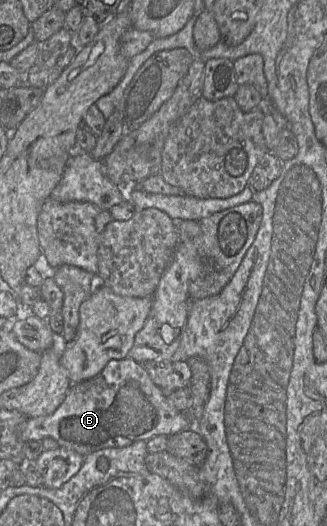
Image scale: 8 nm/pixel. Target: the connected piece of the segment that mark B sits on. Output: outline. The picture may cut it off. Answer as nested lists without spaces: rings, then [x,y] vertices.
[[[131,358],[110,360],[95,377],[71,384],[60,406],[50,415],[28,418],[21,426],[23,442],[50,437],[59,446],[86,456],[103,448],[121,448],[136,441],[147,441],[156,435],[174,435],[190,429],[192,424],[184,412],[178,411],[168,400],[167,392],[154,384],[144,367]]]

